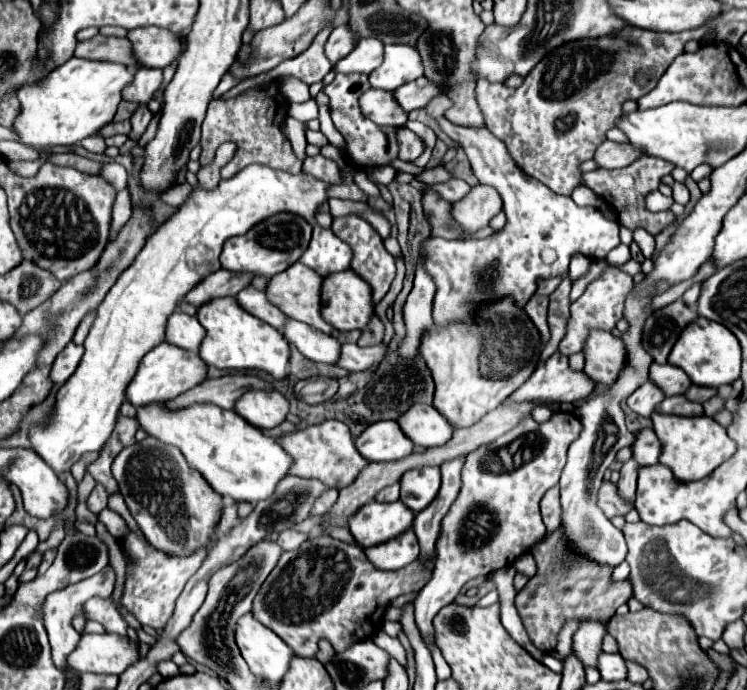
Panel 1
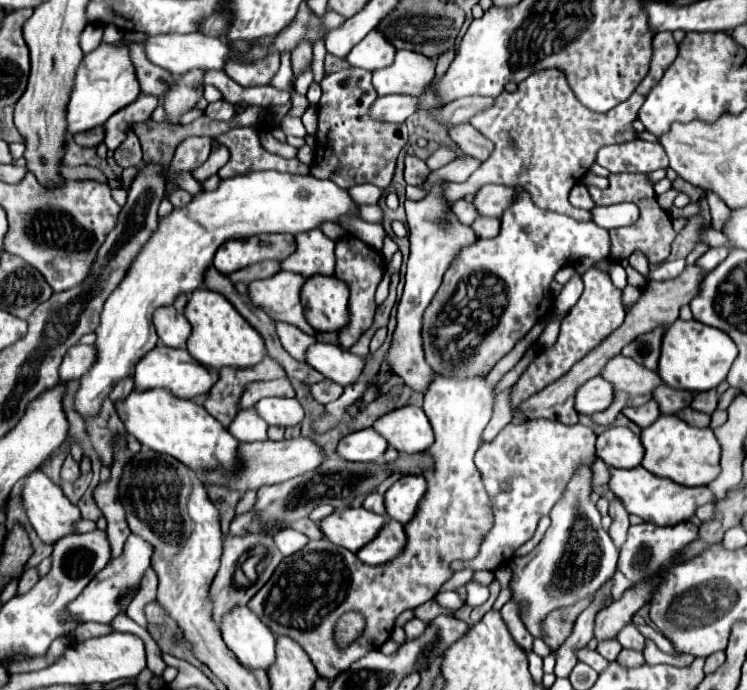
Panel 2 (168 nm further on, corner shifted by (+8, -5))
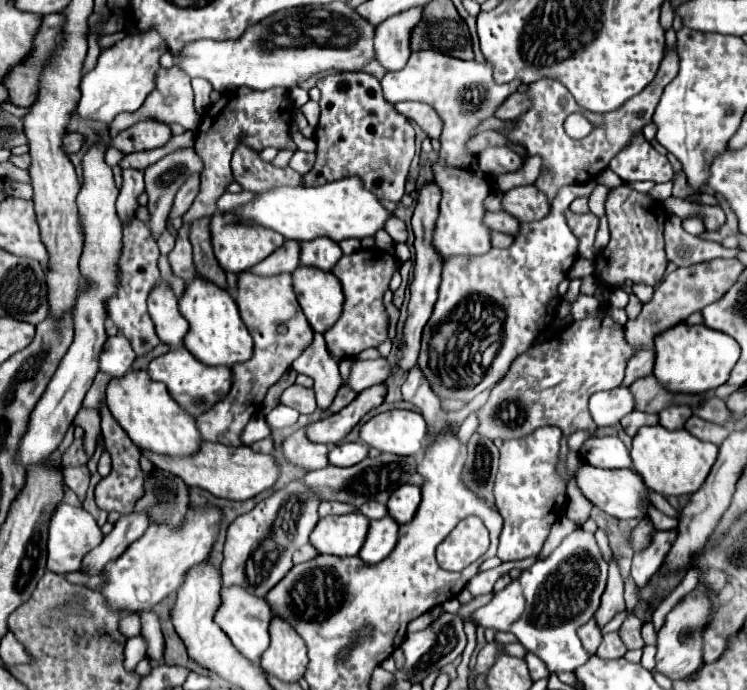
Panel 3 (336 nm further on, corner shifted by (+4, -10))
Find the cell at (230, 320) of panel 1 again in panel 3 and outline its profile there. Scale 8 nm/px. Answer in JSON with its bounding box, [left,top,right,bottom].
[178,276,252,368]

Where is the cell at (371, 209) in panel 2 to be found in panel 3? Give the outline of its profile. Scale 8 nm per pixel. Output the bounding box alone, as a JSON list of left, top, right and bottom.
[384,216,408,242]

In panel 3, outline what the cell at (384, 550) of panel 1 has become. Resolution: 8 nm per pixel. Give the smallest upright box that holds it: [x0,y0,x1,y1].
[358,516,398,564]

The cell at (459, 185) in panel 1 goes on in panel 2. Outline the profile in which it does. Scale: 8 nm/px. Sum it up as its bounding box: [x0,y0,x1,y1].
[450,199,478,225]

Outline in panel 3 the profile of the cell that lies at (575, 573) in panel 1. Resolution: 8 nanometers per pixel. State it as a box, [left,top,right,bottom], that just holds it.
[578,620,602,654]

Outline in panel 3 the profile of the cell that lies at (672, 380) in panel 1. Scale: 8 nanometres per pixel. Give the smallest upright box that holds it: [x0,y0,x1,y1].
[658,406,692,430]

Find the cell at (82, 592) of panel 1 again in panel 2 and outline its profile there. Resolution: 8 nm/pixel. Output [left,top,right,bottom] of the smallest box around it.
[66,535,152,623]

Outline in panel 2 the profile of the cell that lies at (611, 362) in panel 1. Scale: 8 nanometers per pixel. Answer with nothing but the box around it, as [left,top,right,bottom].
[592,355,662,425]

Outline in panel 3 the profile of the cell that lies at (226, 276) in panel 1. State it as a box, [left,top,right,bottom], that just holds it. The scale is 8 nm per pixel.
[252,240,300,276]

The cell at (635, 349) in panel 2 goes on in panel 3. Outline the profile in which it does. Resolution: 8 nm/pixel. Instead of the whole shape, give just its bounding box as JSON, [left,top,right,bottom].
[622,350,654,388]

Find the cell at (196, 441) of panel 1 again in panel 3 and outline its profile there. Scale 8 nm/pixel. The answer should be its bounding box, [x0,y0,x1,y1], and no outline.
[106,370,202,456]

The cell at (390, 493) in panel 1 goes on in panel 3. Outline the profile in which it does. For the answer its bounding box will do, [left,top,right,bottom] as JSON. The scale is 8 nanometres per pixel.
[360,502,388,520]

